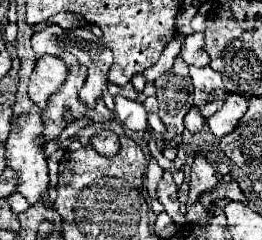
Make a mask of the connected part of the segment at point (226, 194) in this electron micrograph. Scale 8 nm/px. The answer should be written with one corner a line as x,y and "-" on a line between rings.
236,180
232,182
220,182
214,188
214,194
210,194
210,198
218,200
218,198
226,198
226,200
238,200
238,202
246,202
246,196
242,194
240,186
236,184

